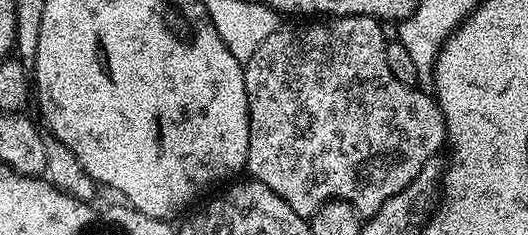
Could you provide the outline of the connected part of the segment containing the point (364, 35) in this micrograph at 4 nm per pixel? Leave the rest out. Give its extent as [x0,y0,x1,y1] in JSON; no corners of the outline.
[243,17,447,219]

